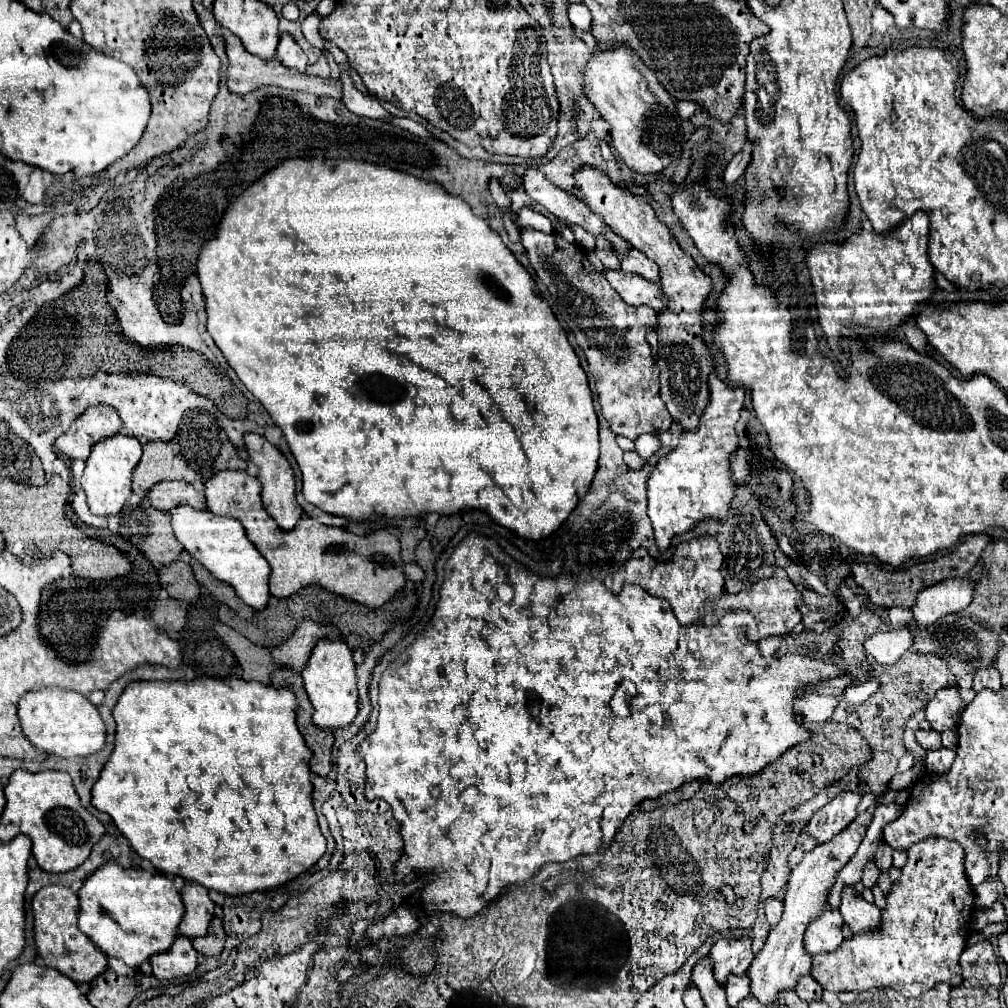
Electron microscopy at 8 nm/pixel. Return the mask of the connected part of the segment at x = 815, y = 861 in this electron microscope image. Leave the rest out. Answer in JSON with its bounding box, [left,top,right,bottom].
[748,810,872,1004]

